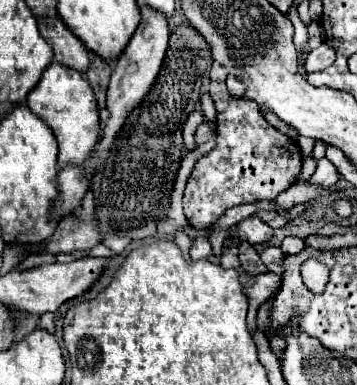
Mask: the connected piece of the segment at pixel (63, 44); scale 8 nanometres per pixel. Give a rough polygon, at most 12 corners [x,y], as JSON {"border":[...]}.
{"border":[[37,19],[55,61],[85,73],[91,65],[85,45],[63,25]]}

